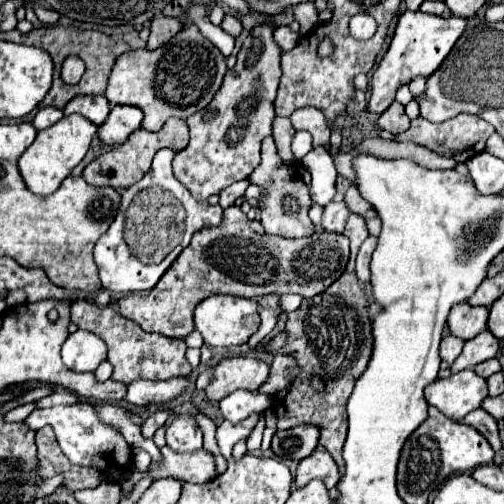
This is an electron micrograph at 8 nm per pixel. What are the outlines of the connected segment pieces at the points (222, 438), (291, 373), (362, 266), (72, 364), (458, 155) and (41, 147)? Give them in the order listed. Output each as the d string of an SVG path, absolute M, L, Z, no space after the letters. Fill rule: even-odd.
M254 414L252 418L246 418L244 422L248 424L230 424L228 420L224 420L220 426L218 426L218 432L216 432L216 440L218 440L218 446L222 452L232 452L232 446L242 438L242 436L248 436L248 432L252 430L252 422L258 420L258 414ZM246 426L246 428L242 428Z
M276 354L274 362L272 362L270 378L268 378L268 382L264 382L264 386L258 392L276 394L276 392L288 388L290 382L298 374L300 374L300 366L298 366L298 362L296 362L296 358L292 354Z
M368 236L360 250L358 250L358 258L356 258L356 276L360 282L368 282L370 280L370 270L368 270L368 264L370 264L370 256L376 248L376 236Z
M76 330L62 346L62 360L70 370L94 372L96 366L106 360L106 346L96 334Z
M460 114L456 118L450 118L442 124L434 124L422 116L414 118L410 122L410 128L402 134L396 134L396 142L414 142L414 144L420 144L428 150L434 150L436 154L440 156L446 156L446 158L452 158L456 162L466 162L470 160L474 154L480 154L486 146L486 140L492 136L492 126L488 122L484 122L482 118L478 116L470 116L470 114Z
M80 114L64 116L54 126L40 130L32 146L28 146L28 150L18 158L18 168L26 186L38 196L52 194L60 186L60 182L80 164L96 132L98 132L98 126L94 126L90 120L86 120Z

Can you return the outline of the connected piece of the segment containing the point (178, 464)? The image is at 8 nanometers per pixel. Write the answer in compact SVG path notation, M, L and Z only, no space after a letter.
M168 446L162 448L164 464L162 468L150 468L148 472L156 478L164 476L174 476L184 482L192 484L204 484L216 478L216 464L214 464L214 454L200 448L194 454L176 454Z

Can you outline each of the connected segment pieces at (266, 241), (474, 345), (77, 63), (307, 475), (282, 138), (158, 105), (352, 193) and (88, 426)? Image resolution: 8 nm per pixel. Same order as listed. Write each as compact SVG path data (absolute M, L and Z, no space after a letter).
M230 206L224 210L224 222L220 226L198 230L192 236L190 244L180 252L176 262L172 262L150 294L128 294L120 298L120 314L138 322L146 332L158 332L168 338L184 338L194 330L194 306L204 298L212 294L230 294L240 298L256 298L260 294L300 294L304 298L312 298L322 294L344 272L348 254L348 238L344 234L316 232L310 238L282 240L278 236L268 236L262 224L258 220L250 220L238 206Z
M490 330L480 332L476 338L472 338L464 344L462 354L452 364L452 372L460 372L464 368L474 368L480 362L494 358L498 348L500 348L500 340L494 334L490 334Z
M68 56L61 69L61 78L66 84L77 84L85 72L84 62L77 56Z
M318 448L314 454L310 454L308 458L304 458L298 464L296 486L304 488L314 478L320 478L328 488L334 488L336 482L340 480L338 466L336 466L336 462L332 460L332 456L324 448Z
M276 118L274 122L274 142L276 142L276 148L278 148L278 154L283 160L284 164L298 164L300 160L296 159L293 155L290 146L292 146L292 138L294 138L296 130L290 122L290 118Z
M198 26L184 28L174 42L158 50L130 50L116 60L112 68L106 98L112 104L138 106L144 112L142 128L156 132L164 126L166 118L188 118L196 110L202 110L222 84L226 74L226 58L222 52L202 36Z
M352 184L352 186L348 188L344 200L346 200L348 208L350 208L354 214L360 214L360 216L364 216L364 218L374 218L374 216L376 216L376 210L362 198L358 186Z
M78 402L72 406L52 406L46 410L32 410L32 414L24 420L24 424L32 430L40 430L44 424L50 424L58 434L58 442L68 460L76 466L98 468L104 476L120 480L130 472L132 464L132 448L124 440L122 432L110 424L104 424L98 416L98 408L90 402Z

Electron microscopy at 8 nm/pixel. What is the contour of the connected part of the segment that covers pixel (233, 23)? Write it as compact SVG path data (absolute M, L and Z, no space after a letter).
M226 14L220 26L222 26L230 36L234 36L234 38L242 32L242 22L240 22L240 18L234 16L234 14Z

